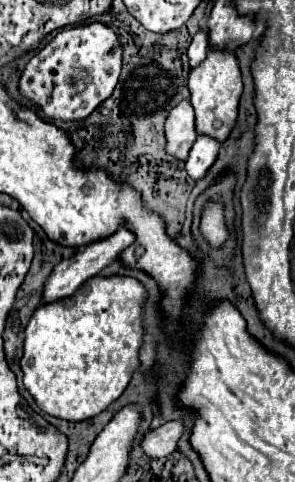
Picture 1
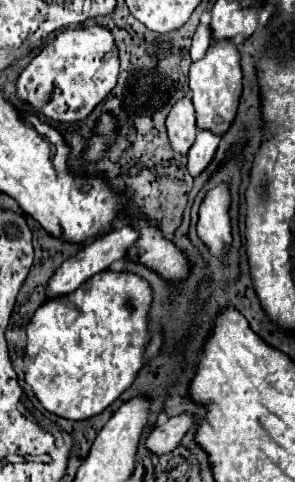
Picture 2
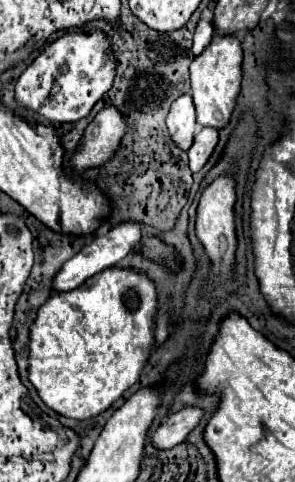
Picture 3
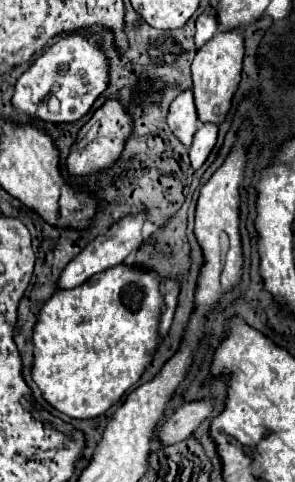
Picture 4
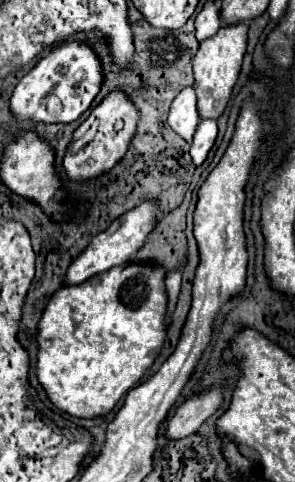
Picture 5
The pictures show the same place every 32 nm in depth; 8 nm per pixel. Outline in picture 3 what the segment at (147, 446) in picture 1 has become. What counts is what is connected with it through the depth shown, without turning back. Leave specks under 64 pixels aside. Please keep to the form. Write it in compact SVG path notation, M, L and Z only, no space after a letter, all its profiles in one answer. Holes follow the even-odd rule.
M184 408L176 414L168 416L168 420L164 424L160 424L160 428L150 436L150 444L156 450L174 448L176 444L184 442L184 438L200 422L200 418L202 418L200 408Z

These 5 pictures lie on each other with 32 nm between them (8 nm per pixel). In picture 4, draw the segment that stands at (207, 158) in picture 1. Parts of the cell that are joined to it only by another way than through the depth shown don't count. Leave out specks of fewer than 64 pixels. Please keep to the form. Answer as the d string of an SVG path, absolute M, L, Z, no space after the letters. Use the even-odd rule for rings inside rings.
M202 124L198 128L198 132L194 134L194 142L190 146L190 164L194 170L198 170L206 158L210 156L214 144L216 144L216 138L218 138L218 128L214 124Z

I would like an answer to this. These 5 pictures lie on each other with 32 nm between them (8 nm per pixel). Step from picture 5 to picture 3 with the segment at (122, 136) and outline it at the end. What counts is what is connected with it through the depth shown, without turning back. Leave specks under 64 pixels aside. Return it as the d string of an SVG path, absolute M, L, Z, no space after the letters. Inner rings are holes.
M106 106L82 136L82 146L74 154L72 164L76 170L86 170L104 164L120 146L126 124L114 106Z

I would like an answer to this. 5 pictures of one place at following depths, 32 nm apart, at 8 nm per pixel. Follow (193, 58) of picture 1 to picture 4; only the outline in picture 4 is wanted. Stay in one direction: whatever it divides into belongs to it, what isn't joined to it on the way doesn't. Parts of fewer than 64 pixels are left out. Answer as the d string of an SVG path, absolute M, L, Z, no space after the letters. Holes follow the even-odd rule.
M200 14L200 18L196 20L196 34L194 34L196 50L200 50L200 46L204 46L216 32L218 32L216 16L214 14Z

